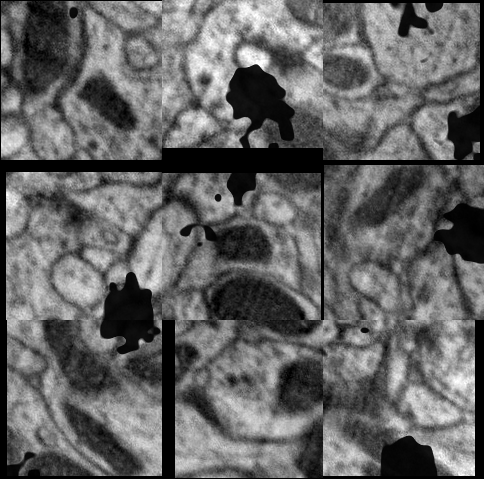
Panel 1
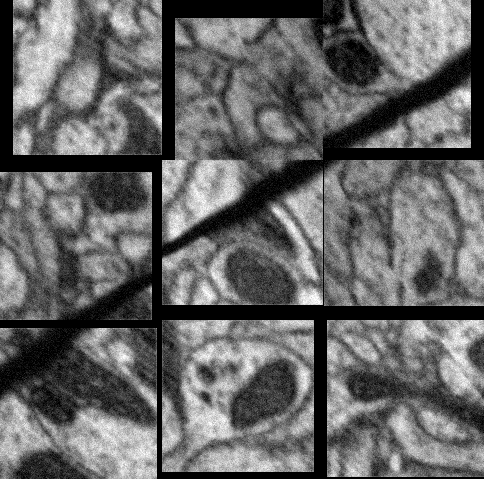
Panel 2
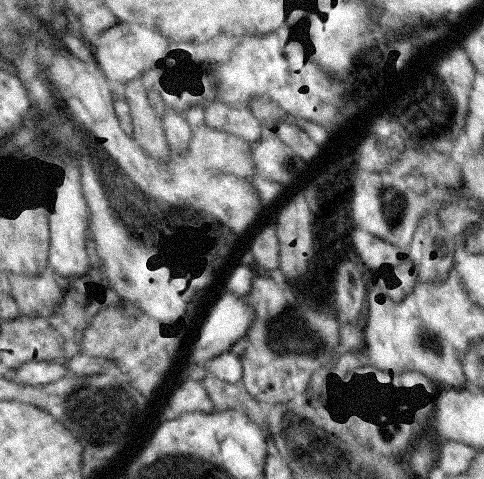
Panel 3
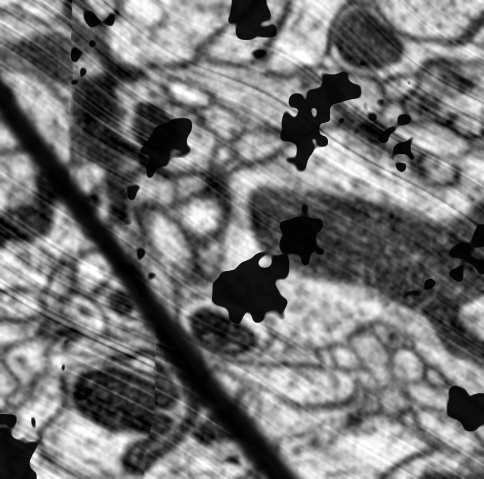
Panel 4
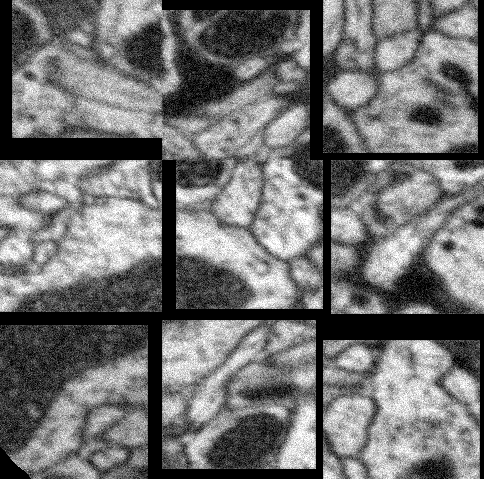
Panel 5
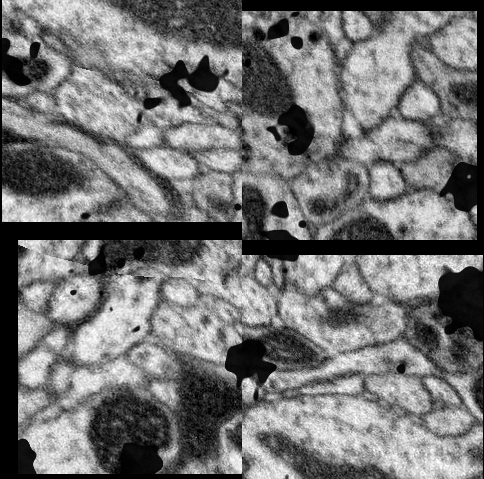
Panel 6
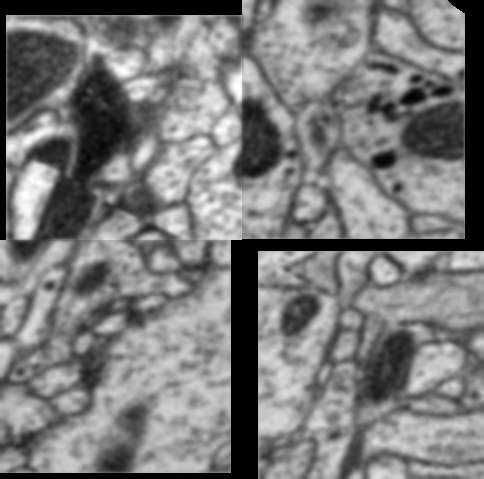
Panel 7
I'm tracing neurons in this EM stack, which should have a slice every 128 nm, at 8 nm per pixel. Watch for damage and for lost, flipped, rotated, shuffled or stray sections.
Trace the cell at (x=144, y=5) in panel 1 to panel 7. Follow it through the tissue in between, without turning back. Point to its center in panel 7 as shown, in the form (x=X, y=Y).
(x=476, y=255)

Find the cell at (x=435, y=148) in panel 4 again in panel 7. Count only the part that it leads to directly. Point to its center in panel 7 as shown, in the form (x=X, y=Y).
(x=287, y=472)

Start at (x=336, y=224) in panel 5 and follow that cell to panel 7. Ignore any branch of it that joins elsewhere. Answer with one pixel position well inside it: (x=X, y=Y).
(x=310, y=202)

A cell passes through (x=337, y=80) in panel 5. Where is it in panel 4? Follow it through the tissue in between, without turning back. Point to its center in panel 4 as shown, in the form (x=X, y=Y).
(x=91, y=271)

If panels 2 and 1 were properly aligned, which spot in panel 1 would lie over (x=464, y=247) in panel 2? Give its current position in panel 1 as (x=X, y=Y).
(x=483, y=287)

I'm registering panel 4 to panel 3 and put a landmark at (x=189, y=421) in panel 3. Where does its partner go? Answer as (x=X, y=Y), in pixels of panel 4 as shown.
(x=218, y=28)

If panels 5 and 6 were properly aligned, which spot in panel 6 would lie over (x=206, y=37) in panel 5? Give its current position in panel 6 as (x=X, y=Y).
(x=175, y=440)

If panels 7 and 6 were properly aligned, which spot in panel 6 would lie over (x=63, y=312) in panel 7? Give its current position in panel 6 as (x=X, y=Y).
(x=167, y=126)

